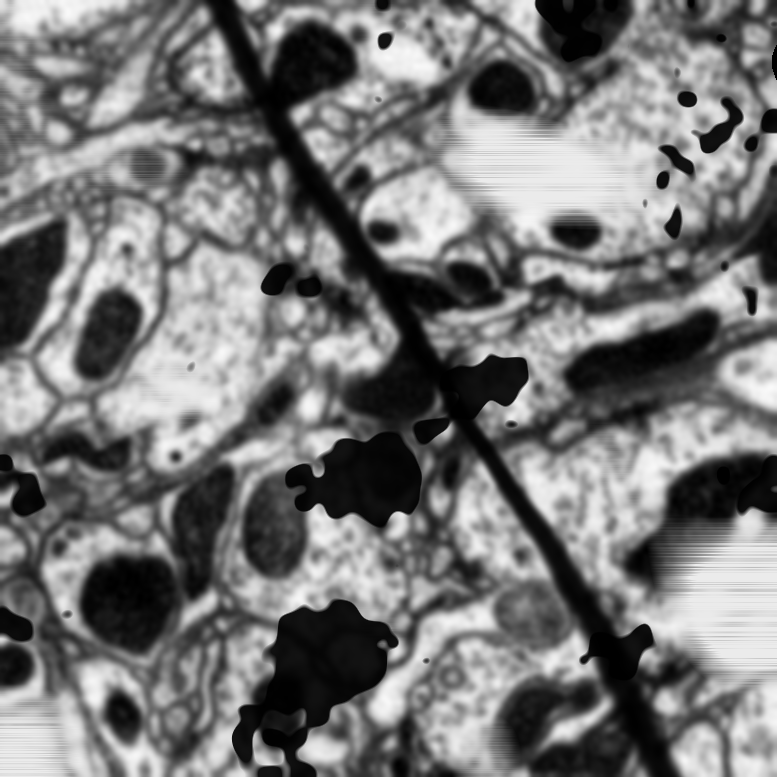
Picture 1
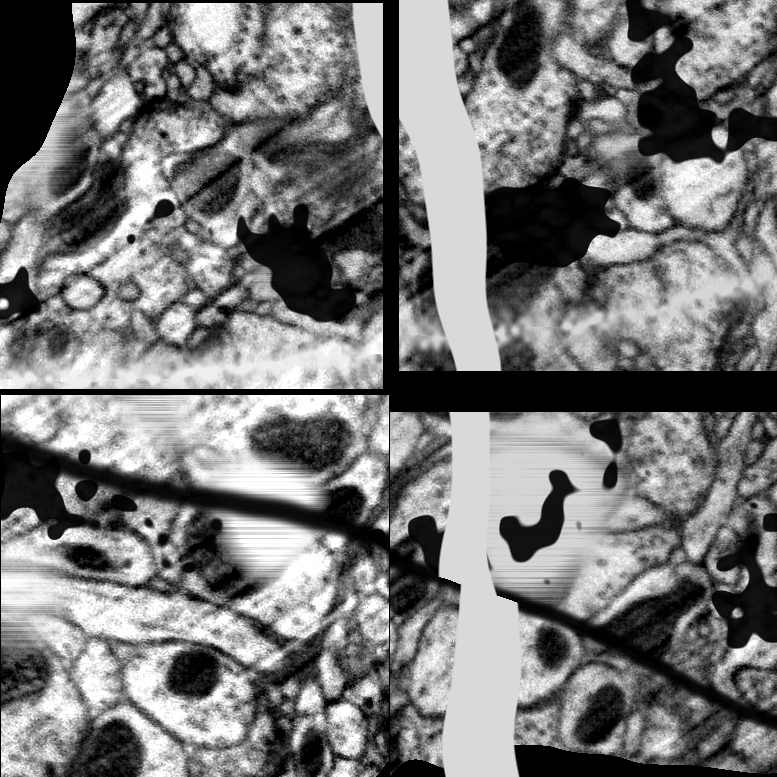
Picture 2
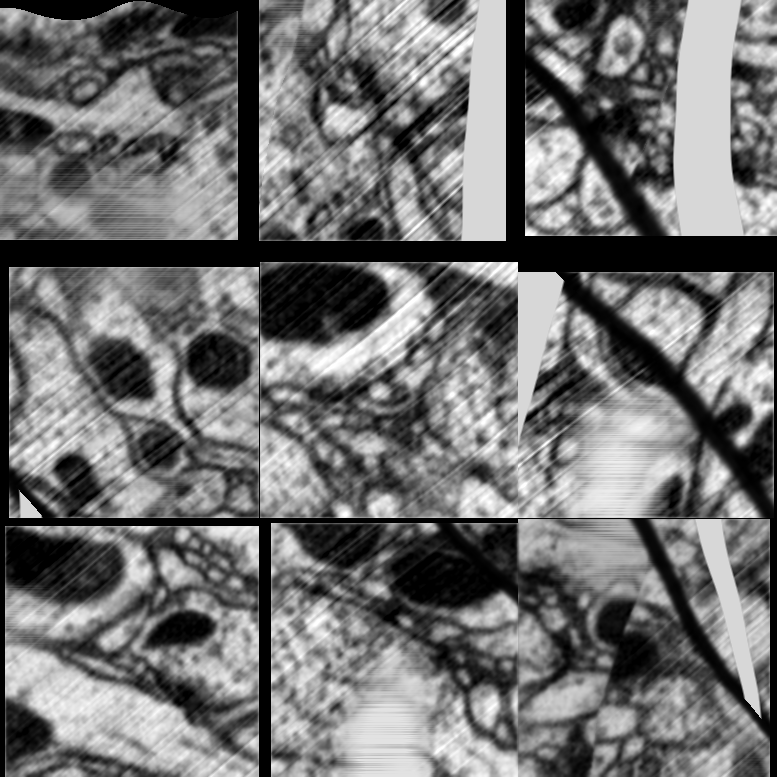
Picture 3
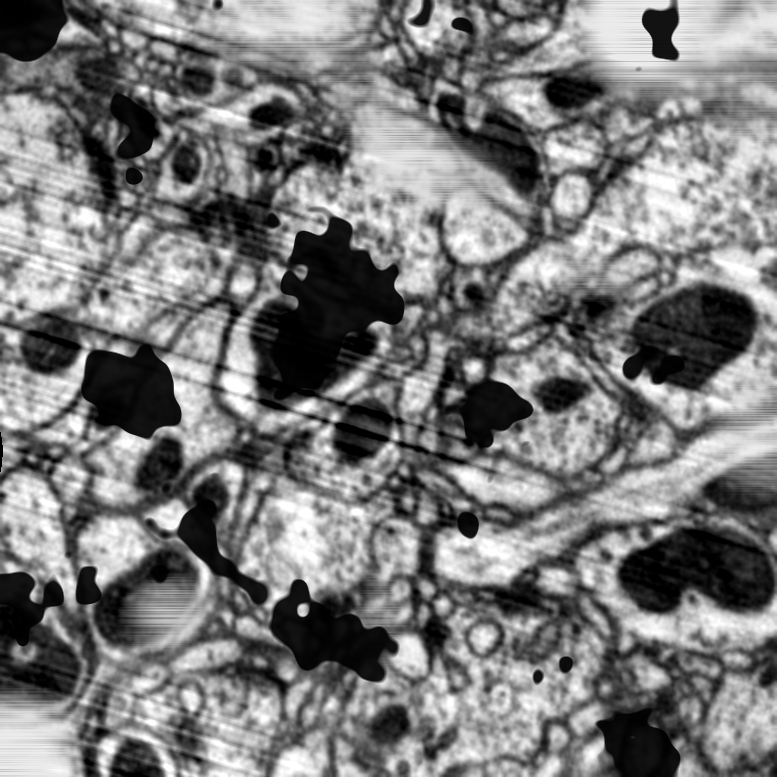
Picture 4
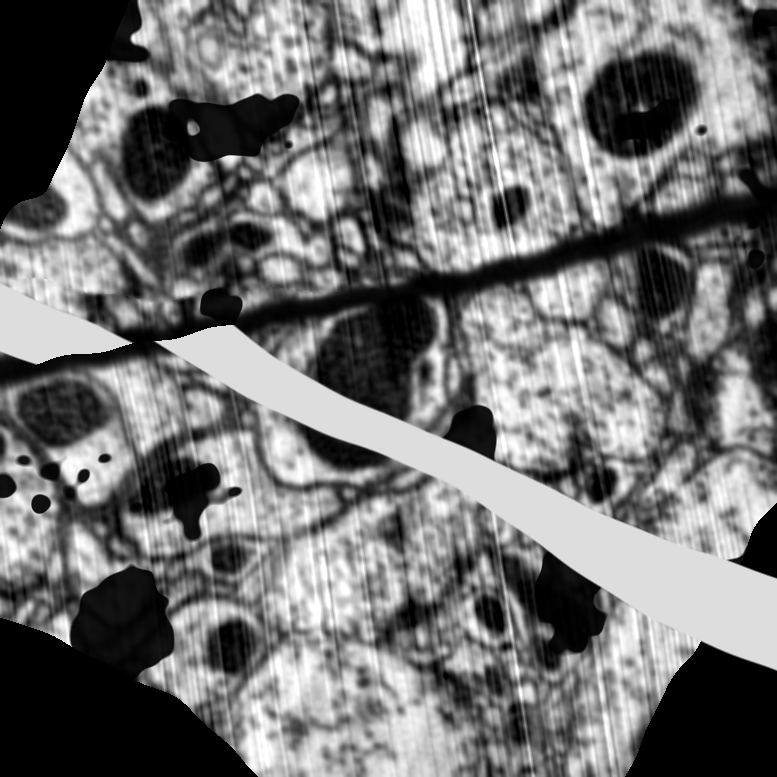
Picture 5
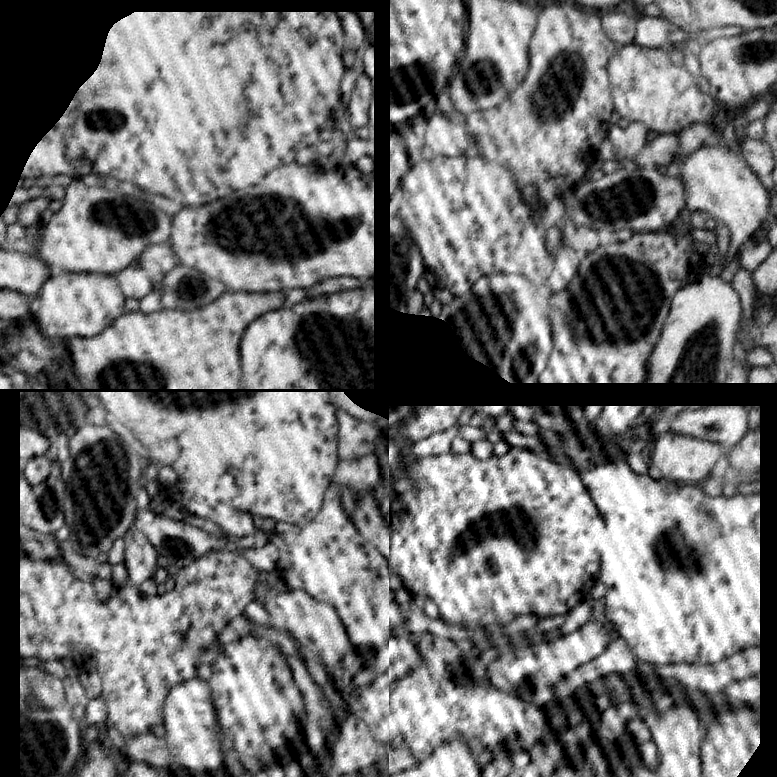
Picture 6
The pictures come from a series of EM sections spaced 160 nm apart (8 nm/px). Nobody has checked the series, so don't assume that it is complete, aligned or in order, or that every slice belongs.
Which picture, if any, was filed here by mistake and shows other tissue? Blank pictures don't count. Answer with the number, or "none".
none

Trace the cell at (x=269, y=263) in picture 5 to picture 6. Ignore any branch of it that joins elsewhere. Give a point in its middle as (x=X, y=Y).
(x=661, y=151)

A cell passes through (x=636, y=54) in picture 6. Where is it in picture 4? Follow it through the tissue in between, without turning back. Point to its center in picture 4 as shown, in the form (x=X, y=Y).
(x=305, y=551)

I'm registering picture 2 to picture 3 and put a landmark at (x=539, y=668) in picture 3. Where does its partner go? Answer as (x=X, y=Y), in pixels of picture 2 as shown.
(x=411, y=200)

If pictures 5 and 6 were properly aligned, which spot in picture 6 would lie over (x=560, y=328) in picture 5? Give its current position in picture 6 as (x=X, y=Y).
(x=196, y=688)

